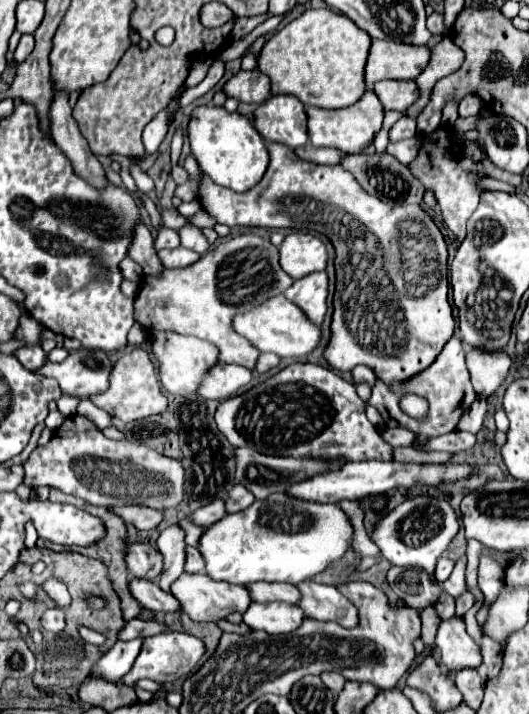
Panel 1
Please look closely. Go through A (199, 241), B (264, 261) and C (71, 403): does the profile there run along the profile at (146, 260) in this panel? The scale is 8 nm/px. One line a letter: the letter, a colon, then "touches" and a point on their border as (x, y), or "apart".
A: apart
B: touches (155, 276)
C: apart

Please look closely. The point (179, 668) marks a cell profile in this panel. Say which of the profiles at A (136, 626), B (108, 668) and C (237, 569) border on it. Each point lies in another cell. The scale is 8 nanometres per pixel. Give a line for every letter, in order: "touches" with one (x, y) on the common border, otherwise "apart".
A: touches (155, 634)
B: touches (133, 661)
C: apart

